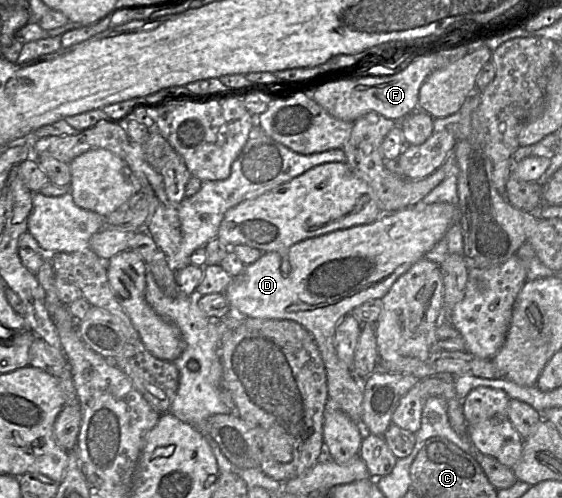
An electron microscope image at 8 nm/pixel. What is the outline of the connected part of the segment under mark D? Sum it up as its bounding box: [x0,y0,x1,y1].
[224,202,460,424]

